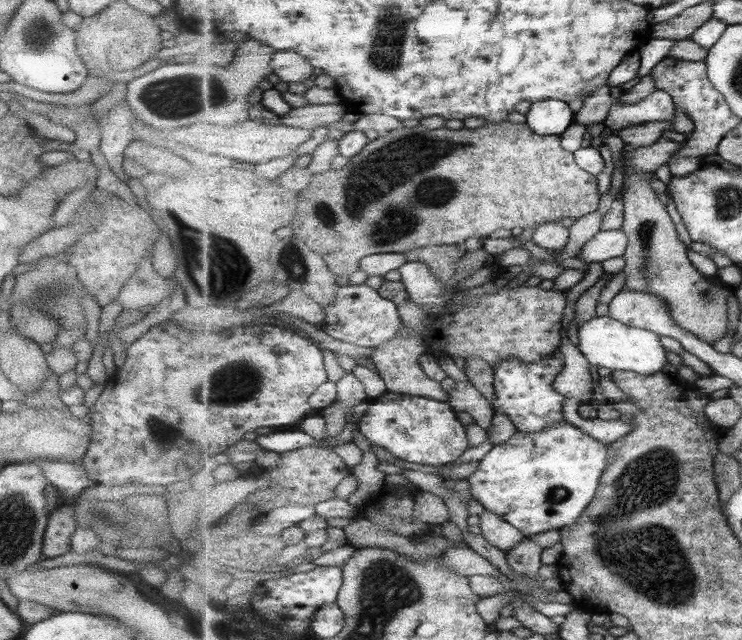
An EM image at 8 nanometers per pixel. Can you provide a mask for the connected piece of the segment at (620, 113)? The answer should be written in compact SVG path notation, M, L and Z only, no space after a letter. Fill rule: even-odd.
M657 90L649 98L634 105L626 105L616 98L605 125L610 129L623 129L650 122L668 122L670 130L673 130L676 108L674 97L665 90Z

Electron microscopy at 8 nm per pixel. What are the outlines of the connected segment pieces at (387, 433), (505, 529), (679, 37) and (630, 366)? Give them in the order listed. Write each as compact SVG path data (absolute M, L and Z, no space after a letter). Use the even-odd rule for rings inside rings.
M386 391L378 398L375 397L369 401L370 407L364 414L360 422L360 430L361 432L370 440L371 444L375 446L381 446L387 448L392 454L395 454L398 458L416 462L420 464L430 464L430 466L440 466L442 465L453 465L455 462L461 460L463 456L465 456L466 452L471 449L469 434L467 426L464 426L462 422L458 419L458 412L453 409L453 406L449 403L446 398L440 401L438 398L426 398L425 396L412 396L410 394L400 394L398 392L389 392Z
M486 509L486 512L481 515L480 526L484 530L485 538L506 555L510 554L510 550L514 550L514 546L524 544L528 538L516 526L498 514L494 514L494 511L490 509Z
M714 1L694 5L669 21L653 25L654 38L668 38L677 41L692 40L692 34L696 34L696 30L714 16Z
M611 314L598 316L581 327L574 327L573 335L583 354L597 367L653 375L660 372L664 364L670 363L662 336L654 331L626 325Z

